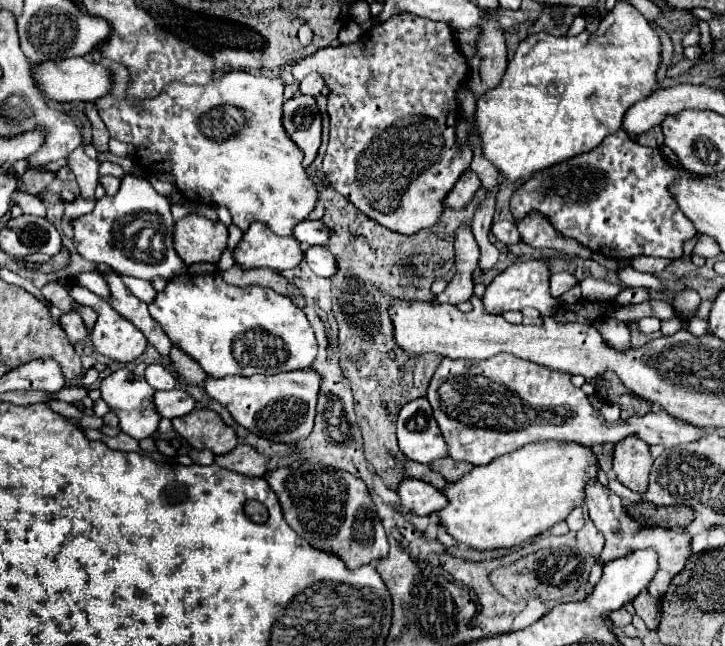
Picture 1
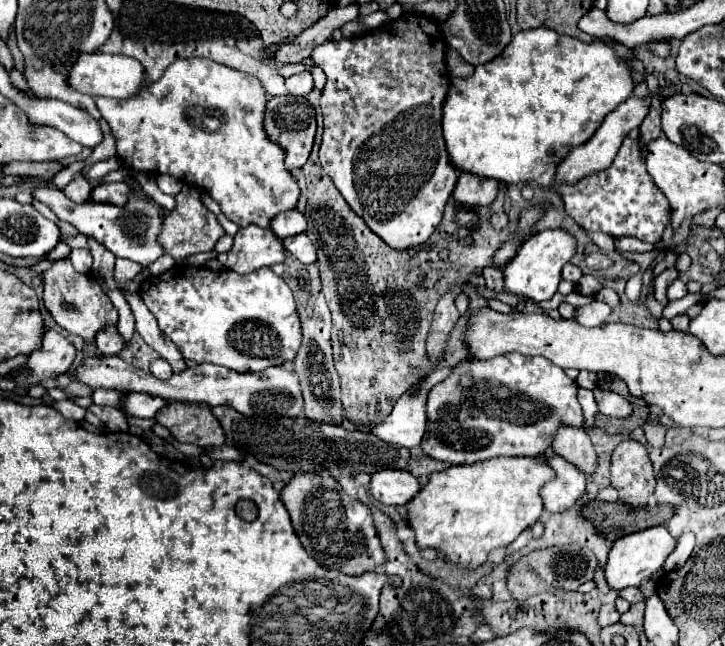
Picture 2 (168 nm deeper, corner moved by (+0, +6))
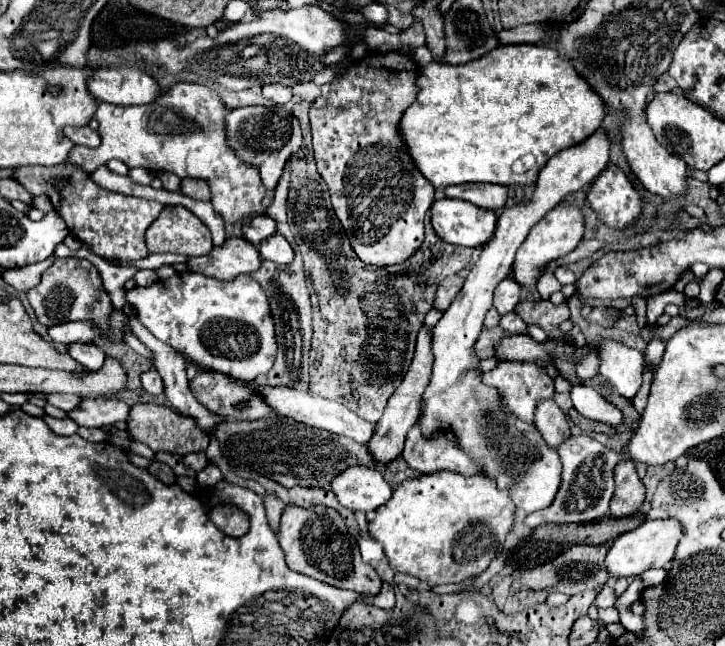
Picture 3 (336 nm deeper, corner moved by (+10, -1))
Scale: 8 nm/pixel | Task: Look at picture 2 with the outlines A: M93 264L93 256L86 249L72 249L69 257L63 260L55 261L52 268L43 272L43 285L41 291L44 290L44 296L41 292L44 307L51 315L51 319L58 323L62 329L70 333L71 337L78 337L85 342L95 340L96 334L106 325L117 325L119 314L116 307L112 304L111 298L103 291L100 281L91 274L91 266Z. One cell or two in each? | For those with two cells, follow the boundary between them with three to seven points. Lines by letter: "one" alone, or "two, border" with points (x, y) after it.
A: two, border (69, 257), (72, 265), (77, 270), (84, 274), (90, 273)

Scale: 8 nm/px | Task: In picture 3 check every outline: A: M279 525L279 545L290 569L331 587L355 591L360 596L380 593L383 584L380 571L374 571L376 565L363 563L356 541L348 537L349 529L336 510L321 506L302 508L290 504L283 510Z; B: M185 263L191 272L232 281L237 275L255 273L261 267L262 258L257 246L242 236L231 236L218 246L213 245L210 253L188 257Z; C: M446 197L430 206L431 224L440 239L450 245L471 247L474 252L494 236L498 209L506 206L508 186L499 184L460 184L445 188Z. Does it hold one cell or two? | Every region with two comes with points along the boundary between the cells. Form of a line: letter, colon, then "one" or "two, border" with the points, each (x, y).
A: one
B: one
C: two, border (446, 197), (467, 200), (480, 207), (490, 208), (495, 211)

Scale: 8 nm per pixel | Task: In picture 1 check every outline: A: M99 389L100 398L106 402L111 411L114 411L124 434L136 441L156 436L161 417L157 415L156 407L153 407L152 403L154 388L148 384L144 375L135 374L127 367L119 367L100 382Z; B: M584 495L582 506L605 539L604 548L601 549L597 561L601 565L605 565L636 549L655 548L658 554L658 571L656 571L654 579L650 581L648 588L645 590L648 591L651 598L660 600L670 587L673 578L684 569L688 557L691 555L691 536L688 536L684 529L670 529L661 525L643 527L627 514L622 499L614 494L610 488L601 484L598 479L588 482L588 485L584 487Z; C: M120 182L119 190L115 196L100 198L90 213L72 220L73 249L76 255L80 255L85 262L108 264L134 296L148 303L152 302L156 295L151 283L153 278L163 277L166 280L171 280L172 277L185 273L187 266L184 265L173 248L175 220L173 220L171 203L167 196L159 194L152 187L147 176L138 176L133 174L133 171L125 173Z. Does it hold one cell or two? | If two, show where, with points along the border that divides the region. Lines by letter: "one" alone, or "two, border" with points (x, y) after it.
A: one
B: one
C: two, border (117, 273), (125, 273), (150, 281)

